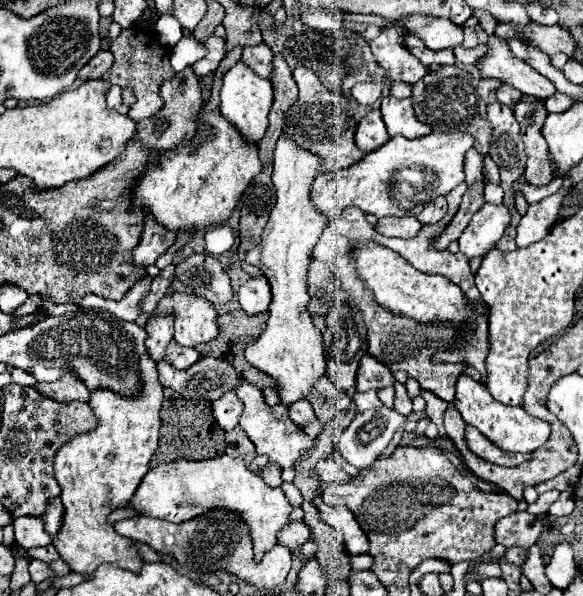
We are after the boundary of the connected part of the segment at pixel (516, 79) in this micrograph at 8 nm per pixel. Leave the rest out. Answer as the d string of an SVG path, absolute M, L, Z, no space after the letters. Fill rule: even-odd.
M492 35L488 39L488 51L486 51L486 55L482 55L478 59L476 67L482 77L500 79L500 81L516 87L522 95L546 99L556 91L556 87L550 79L546 79L544 75L534 71L522 59L514 57L512 51L508 49L508 45L502 43L502 39L498 39L496 35Z

